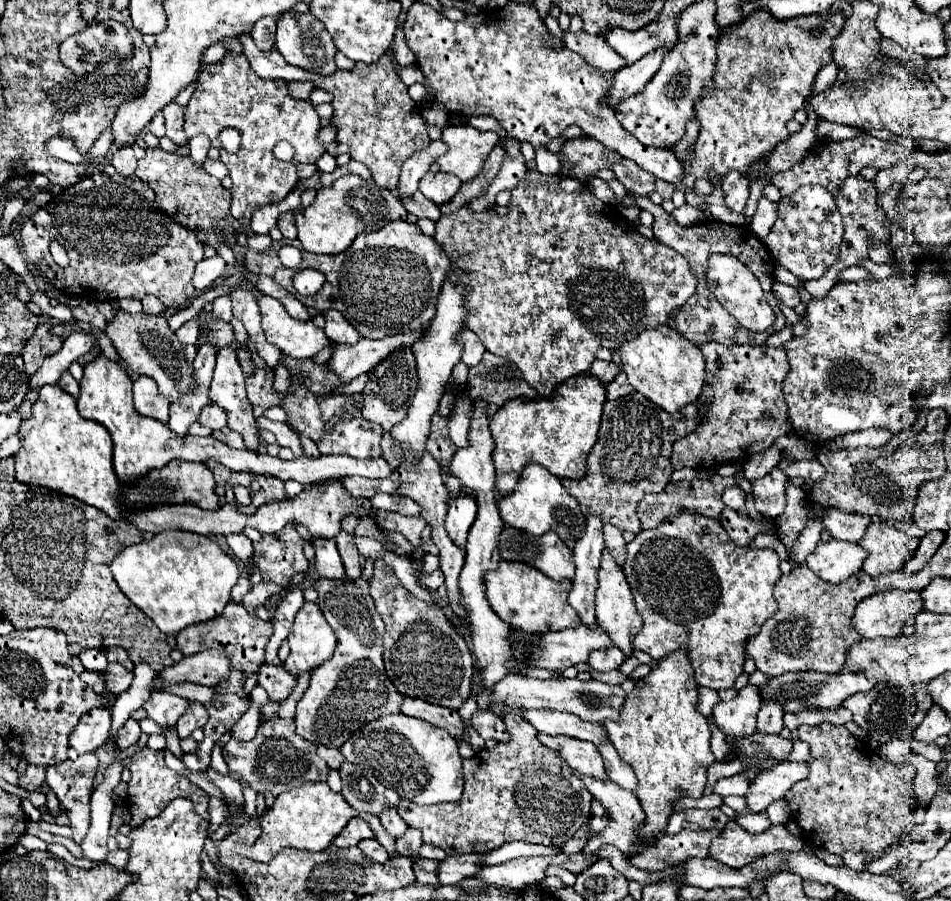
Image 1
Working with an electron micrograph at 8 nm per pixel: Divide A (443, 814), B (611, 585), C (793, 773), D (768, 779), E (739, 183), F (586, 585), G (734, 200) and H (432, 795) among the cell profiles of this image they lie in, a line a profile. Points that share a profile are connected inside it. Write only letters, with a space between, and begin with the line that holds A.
A
B
C D
E G
F
H

